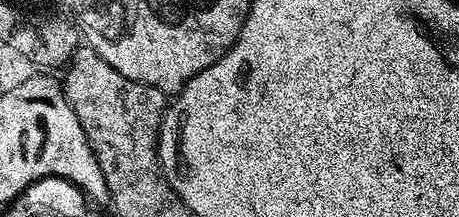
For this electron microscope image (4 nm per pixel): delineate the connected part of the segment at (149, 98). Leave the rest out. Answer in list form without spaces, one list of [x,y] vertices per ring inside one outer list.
[[[87,44],[79,47],[64,72],[64,78],[62,77],[64,99],[70,104],[74,116],[78,116],[78,124],[82,124],[82,132],[86,132],[90,148],[114,146],[114,142],[122,142],[124,146],[128,144],[128,152],[120,150],[120,162],[132,162],[132,170],[138,172],[150,170],[148,164],[152,164],[154,158],[160,158],[160,122],[166,109],[165,94],[158,88],[122,76],[122,72],[114,72],[114,68],[110,68],[110,64],[106,64],[106,60],[102,60],[102,56],[98,56],[98,52],[94,52]]]

